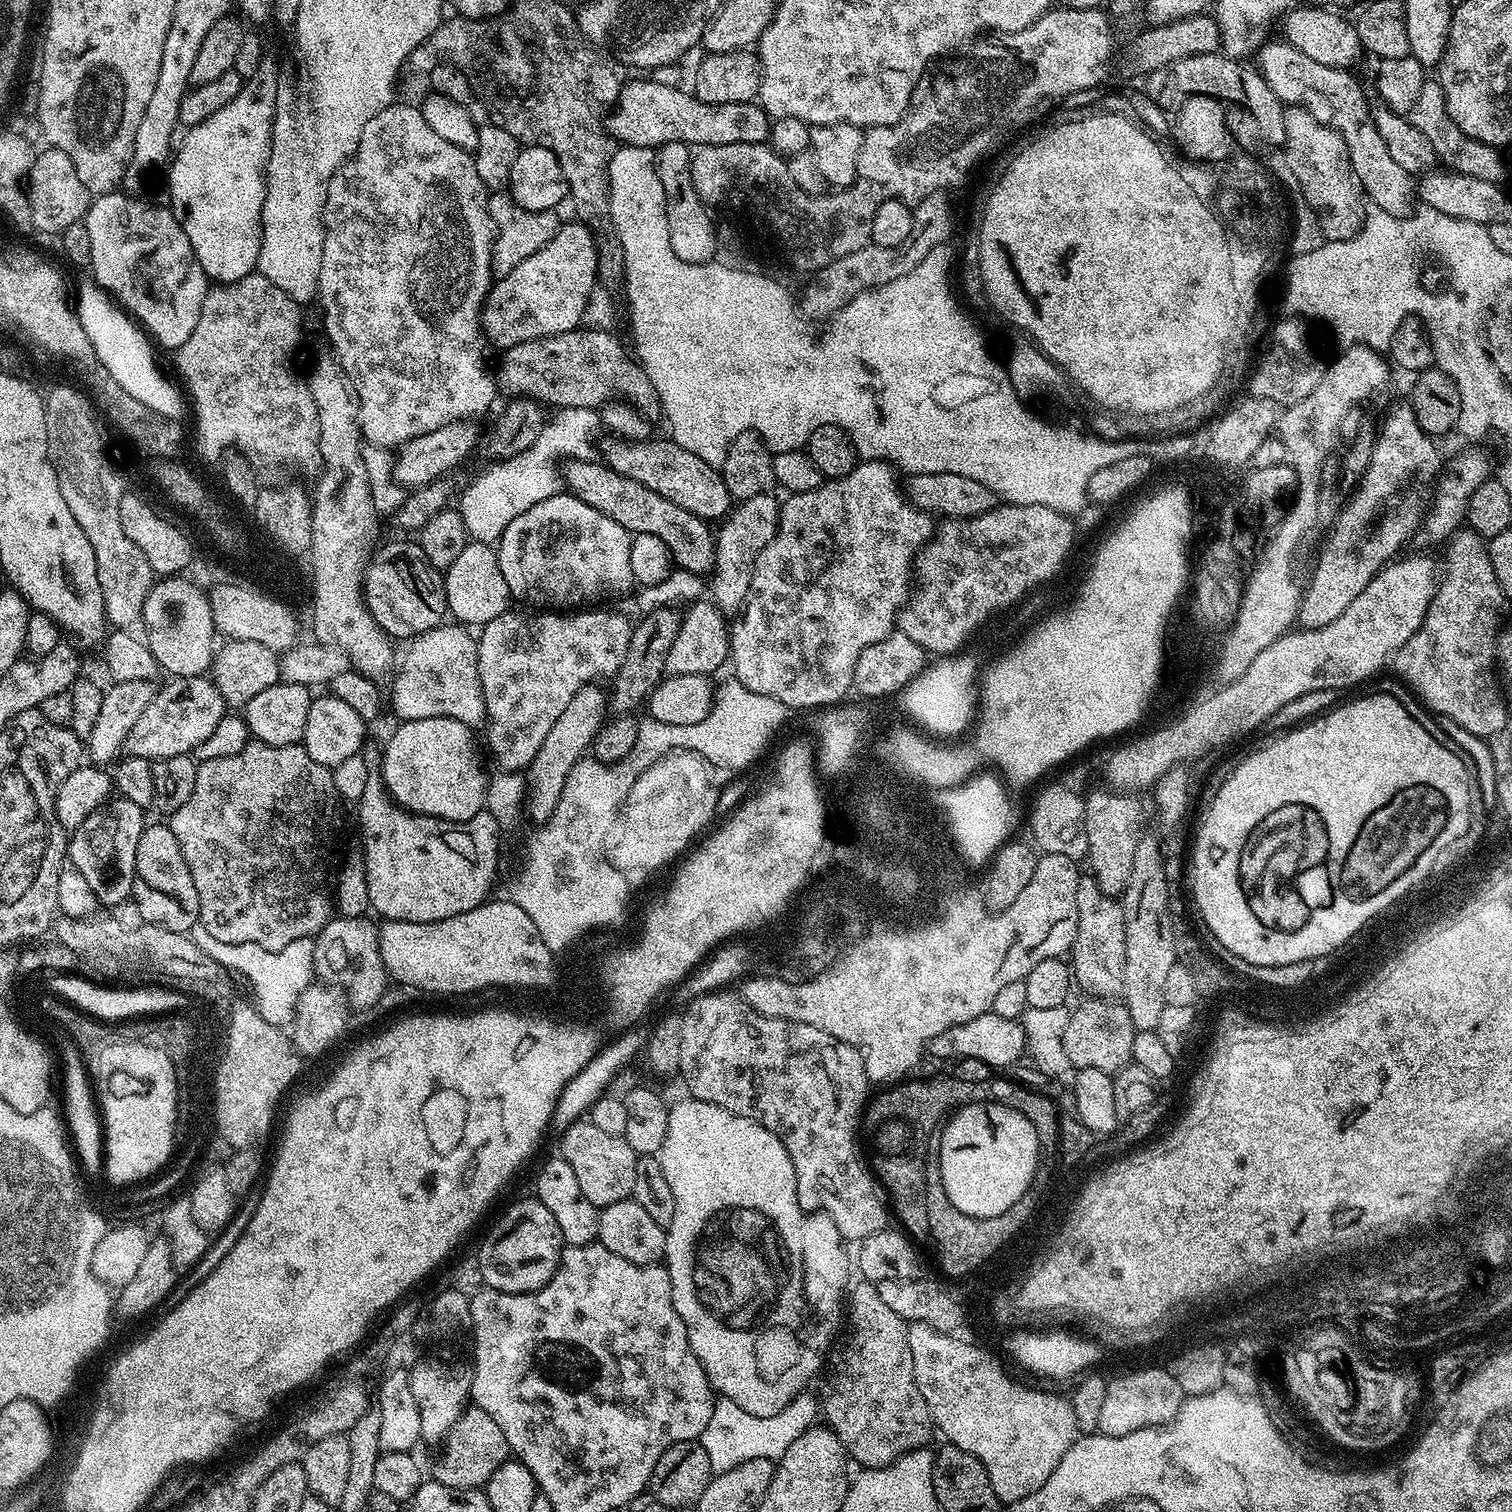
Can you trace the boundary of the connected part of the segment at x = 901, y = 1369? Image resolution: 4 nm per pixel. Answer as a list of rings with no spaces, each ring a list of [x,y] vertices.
[[[860,1282],[853,1292],[851,1289],[847,1304],[848,1324],[852,1327],[852,1337],[848,1340],[848,1360],[841,1362],[840,1373],[836,1380],[829,1382],[824,1392],[822,1416],[828,1419],[825,1420],[827,1427],[835,1432],[851,1459],[853,1456],[864,1468],[881,1468],[893,1464],[897,1458],[916,1448],[925,1447],[929,1443],[928,1435],[934,1432],[934,1425],[928,1414],[926,1398],[922,1398],[922,1390],[918,1390],[914,1378],[914,1358],[910,1354],[906,1321],[882,1302],[876,1285],[871,1282]]]

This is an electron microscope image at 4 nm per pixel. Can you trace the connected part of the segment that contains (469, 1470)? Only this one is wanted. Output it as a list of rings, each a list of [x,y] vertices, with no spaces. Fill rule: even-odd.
[[[475,1406],[465,1407],[464,1413],[454,1422],[454,1426],[444,1436],[440,1457],[436,1460],[432,1472],[435,1483],[451,1488],[483,1489],[488,1479],[509,1459],[510,1449],[506,1434],[502,1434],[498,1422],[486,1414],[486,1410]],[[444,1448],[444,1449],[443,1449]]]

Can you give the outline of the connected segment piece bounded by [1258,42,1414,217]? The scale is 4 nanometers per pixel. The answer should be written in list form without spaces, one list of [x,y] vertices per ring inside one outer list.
[[[1287,42],[1272,43],[1265,43],[1260,49],[1258,71],[1281,104],[1307,108],[1310,114],[1314,114],[1314,118],[1318,118],[1318,122],[1333,128],[1344,139],[1354,174],[1360,179],[1365,197],[1375,207],[1386,210],[1386,214],[1402,217],[1409,215],[1414,208],[1413,173],[1402,170],[1402,166],[1390,158],[1386,144],[1382,142],[1372,121],[1370,104],[1364,101],[1359,84],[1351,76],[1353,73],[1342,68],[1322,66],[1322,62],[1306,58],[1306,54]]]

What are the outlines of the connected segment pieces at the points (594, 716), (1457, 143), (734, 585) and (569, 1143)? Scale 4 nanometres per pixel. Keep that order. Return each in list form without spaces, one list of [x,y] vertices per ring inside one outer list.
[[[595,683],[587,684],[578,694],[570,700],[570,706],[554,722],[550,734],[546,734],[546,742],[542,750],[532,759],[526,775],[532,781],[526,788],[526,812],[533,816],[536,822],[547,822],[552,817],[552,811],[558,806],[562,790],[566,786],[566,778],[571,774],[572,769],[581,763],[584,751],[586,753],[593,747],[593,741],[600,736],[602,729],[605,727],[606,719],[606,700],[600,697],[600,692],[596,689]]]
[[[1425,79],[1422,94],[1418,94],[1418,102],[1414,102],[1410,119],[1414,127],[1422,130],[1422,134],[1426,134],[1430,146],[1434,146],[1437,159],[1451,171],[1468,175],[1470,178],[1482,179],[1499,186],[1505,183],[1503,180],[1508,168],[1504,165],[1503,158],[1500,157],[1502,155],[1501,149],[1491,148],[1488,144],[1470,138],[1453,122],[1446,110],[1444,91],[1442,91],[1435,79]]]
[[[768,492],[752,496],[749,500],[741,500],[724,516],[720,532],[718,528],[715,533],[718,571],[710,578],[710,599],[720,607],[725,617],[732,618],[735,612],[737,615],[748,599],[756,559],[780,528],[780,505],[781,501],[775,500]]]
[[[581,1118],[569,1125],[559,1133],[560,1152],[559,1159],[570,1162],[582,1194],[594,1202],[596,1209],[605,1208],[614,1202],[629,1199],[634,1190],[634,1166],[636,1165],[636,1152],[624,1141],[623,1136],[604,1132],[594,1126],[591,1120]]]

